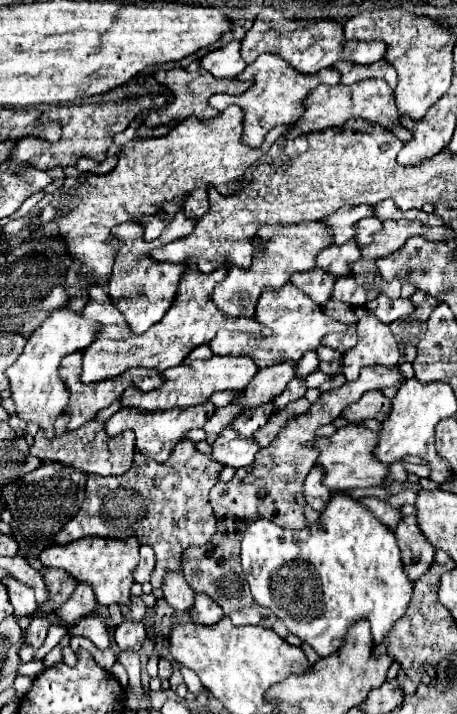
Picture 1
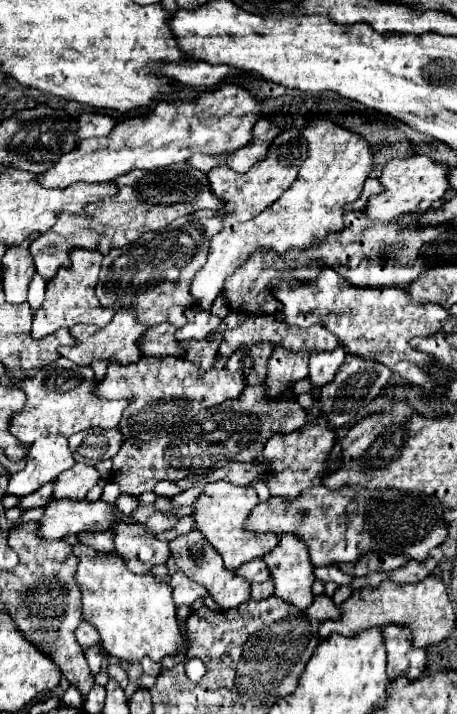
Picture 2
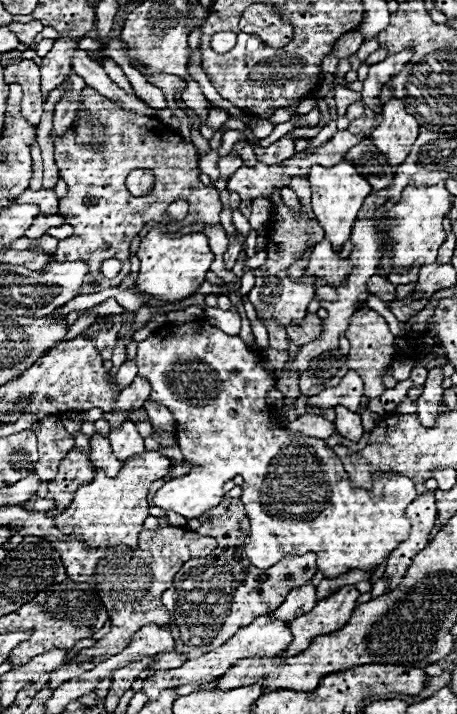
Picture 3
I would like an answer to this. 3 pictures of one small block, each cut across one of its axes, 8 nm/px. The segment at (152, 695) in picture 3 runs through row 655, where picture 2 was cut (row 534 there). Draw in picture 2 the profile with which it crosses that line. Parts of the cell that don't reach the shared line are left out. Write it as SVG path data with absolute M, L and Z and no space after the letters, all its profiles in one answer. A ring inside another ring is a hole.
M224 480L206 484L200 498L194 502L194 512L192 512L194 520L196 520L194 528L200 530L210 540L210 544L218 548L218 552L224 558L226 568L236 570L236 568L240 568L240 564L268 554L280 542L280 536L276 536L274 532L258 534L258 532L248 532L244 528L252 508L256 508L258 502L260 502L258 494L252 486L238 486L238 484L224 482Z

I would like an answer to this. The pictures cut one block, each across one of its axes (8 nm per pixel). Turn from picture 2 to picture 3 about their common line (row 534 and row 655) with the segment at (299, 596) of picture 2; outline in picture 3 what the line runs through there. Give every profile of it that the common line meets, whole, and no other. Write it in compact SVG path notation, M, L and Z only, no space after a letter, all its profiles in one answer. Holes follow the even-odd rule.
M344 586L326 600L320 600L308 614L292 620L288 624L292 632L292 642L282 652L282 656L294 656L296 652L304 652L304 648L308 648L308 644L316 636L342 628L350 620L358 596L360 592L356 590L356 586Z

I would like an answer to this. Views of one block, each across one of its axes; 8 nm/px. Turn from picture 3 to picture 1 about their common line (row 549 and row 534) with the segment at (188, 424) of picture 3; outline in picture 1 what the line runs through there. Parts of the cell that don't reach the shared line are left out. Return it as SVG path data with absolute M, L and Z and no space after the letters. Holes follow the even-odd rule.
M334 492L322 510L320 522L304 530L288 530L270 520L256 520L248 526L242 540L242 568L254 600L270 608L292 634L308 642L320 656L334 654L344 644L346 628L362 618L370 622L374 644L380 644L392 624L406 612L414 592L414 582L406 574L394 530L384 526L348 492Z

